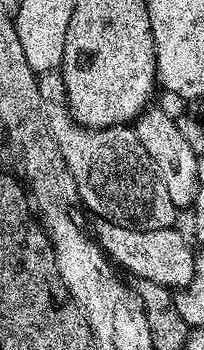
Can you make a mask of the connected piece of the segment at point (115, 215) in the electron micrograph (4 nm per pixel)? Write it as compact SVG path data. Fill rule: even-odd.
M60 70L46 71L38 74L39 97L41 108L47 129L71 173L71 177L77 186L77 198L89 211L94 211L97 219L106 219L127 229L139 229L140 231L154 231L155 229L167 229L178 221L178 204L167 193L163 181L157 176L151 157L147 157L147 149L143 149L143 141L139 141L136 130L132 126L119 127L81 127L73 121L73 115L69 111L69 103L65 100L65 86L61 80Z

